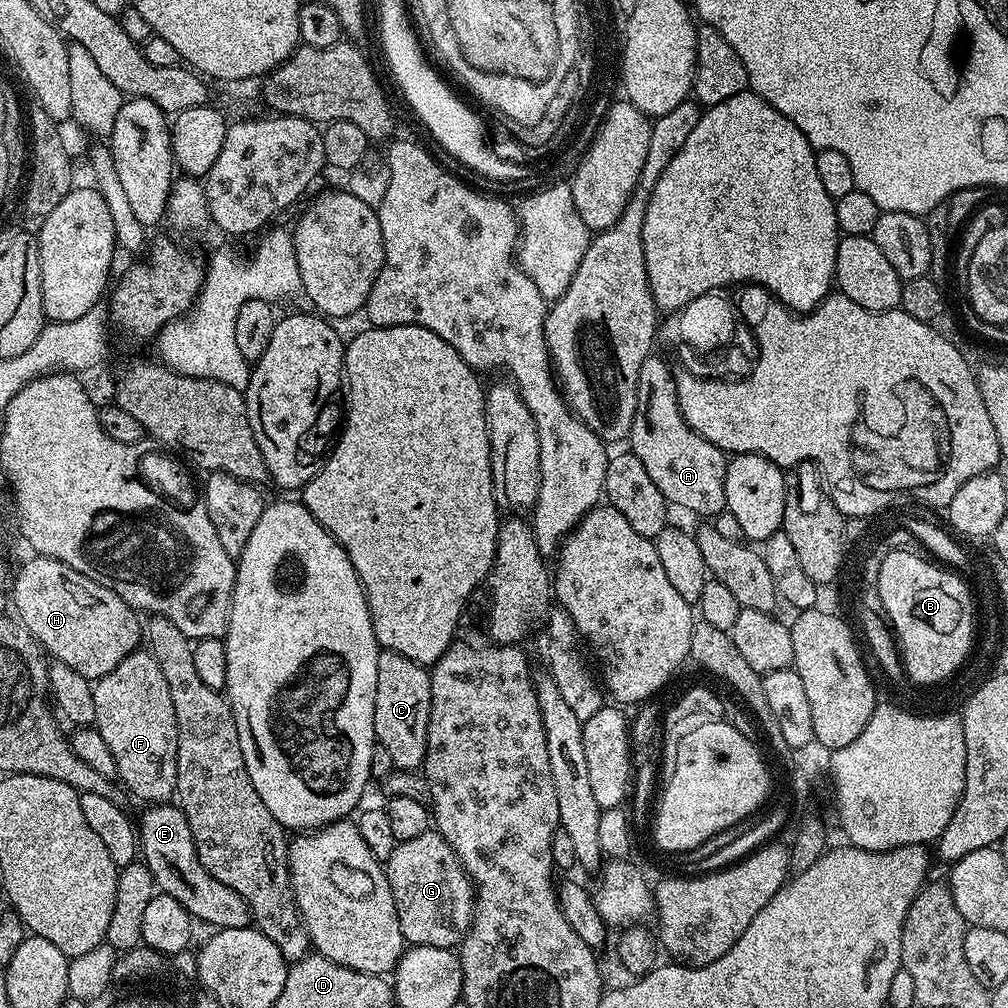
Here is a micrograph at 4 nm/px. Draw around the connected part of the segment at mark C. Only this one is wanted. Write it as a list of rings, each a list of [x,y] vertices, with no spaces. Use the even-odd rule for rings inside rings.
[[[381,651],[378,658],[378,690],[374,694],[374,734],[376,743],[386,746],[393,765],[400,770],[416,770],[423,765],[428,745],[428,723],[430,722],[430,682],[432,673],[425,665],[404,658],[397,652]]]

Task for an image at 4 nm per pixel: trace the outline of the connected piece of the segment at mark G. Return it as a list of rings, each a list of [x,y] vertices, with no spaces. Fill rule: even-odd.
[[[429,830],[418,834],[418,838],[399,841],[386,861],[386,871],[390,890],[394,894],[394,906],[398,914],[398,926],[402,926],[405,941],[412,946],[438,946],[439,948],[455,949],[468,933],[476,910],[476,898],[472,880],[464,872],[460,859],[454,850],[442,838],[442,834]]]

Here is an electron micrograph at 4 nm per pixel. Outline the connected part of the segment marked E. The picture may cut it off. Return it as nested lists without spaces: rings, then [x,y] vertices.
[[[172,802],[153,804],[145,809],[140,820],[138,818],[138,848],[142,853],[143,863],[147,864],[150,874],[156,879],[157,889],[170,894],[170,898],[178,898],[178,902],[182,902],[182,906],[186,906],[186,910],[192,915],[193,921],[213,924],[213,929],[235,930],[251,925],[252,912],[246,906],[242,894],[230,890],[230,886],[222,886],[222,882],[218,882],[218,878],[214,878],[206,870],[206,866],[202,866],[190,834],[190,822],[186,822],[184,811]]]

